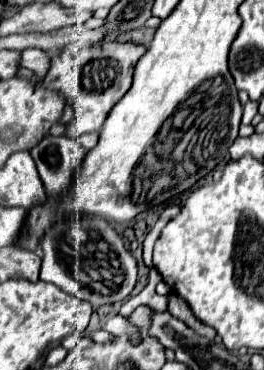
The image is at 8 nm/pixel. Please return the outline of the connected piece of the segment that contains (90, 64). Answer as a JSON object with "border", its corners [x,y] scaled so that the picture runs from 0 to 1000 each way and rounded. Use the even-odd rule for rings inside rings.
{"border":[[[413,114],[390,124],[337,124],[337,130],[292,130],[292,119],[261,119],[201,151],[186,195],[163,216],[163,238],[231,243],[246,254],[246,270],[277,286],[284,319],[254,335],[254,368],[292,373],[322,357],[375,357],[413,297],[466,265],[466,254],[496,232],[496,205],[511,168],[549,146],[542,119],[496,119],[496,114]]]}

